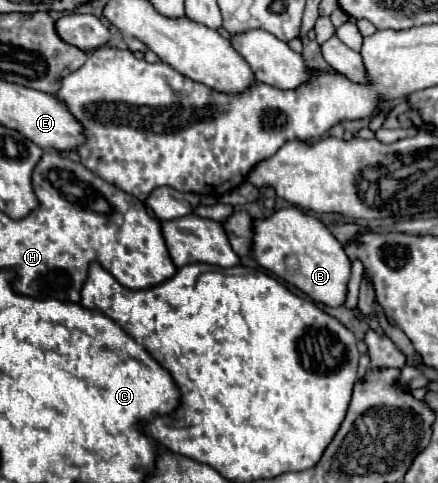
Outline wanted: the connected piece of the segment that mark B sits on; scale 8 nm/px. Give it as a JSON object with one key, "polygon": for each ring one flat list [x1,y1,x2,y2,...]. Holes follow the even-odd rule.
{"polygon":[[282,208,282,210,276,210,266,220,254,220,252,254,262,268,276,274,278,278,284,278,292,286,300,288,312,300,326,306,342,306,346,302,352,262,346,256,344,246,314,216,306,216,296,208],[288,254,294,254,300,262,300,270,296,274,286,272,284,260]]}

